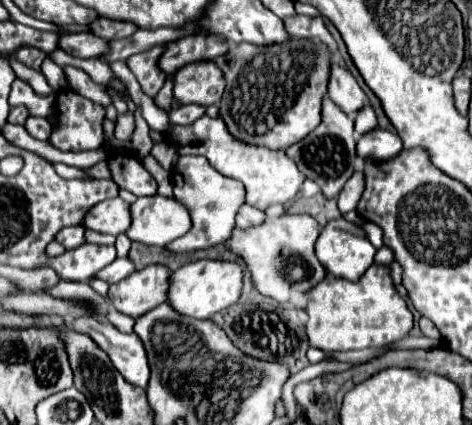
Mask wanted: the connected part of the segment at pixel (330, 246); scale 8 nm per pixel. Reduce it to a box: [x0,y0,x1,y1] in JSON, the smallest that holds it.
[315,218,375,282]

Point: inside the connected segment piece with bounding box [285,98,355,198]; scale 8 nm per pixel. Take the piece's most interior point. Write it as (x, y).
(327, 155)

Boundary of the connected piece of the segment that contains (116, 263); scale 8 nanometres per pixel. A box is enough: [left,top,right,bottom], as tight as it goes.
[93,258,135,284]

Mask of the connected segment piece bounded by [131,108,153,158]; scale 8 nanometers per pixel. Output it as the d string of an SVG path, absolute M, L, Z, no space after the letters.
M136 108L134 117L137 130L135 130L133 140L131 140L131 142L133 142L133 152L135 152L139 158L145 158L145 156L149 156L151 146L153 146L153 142L151 142L151 138L149 138L149 126L147 126L145 120L141 118L140 108Z

